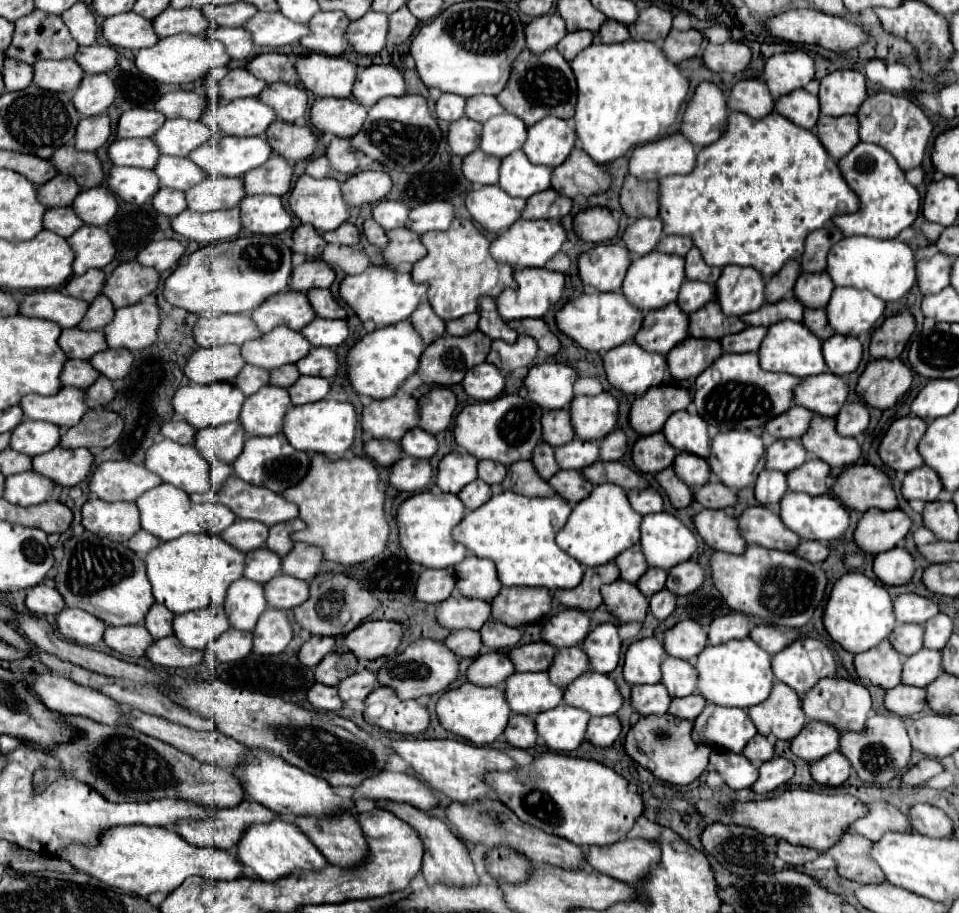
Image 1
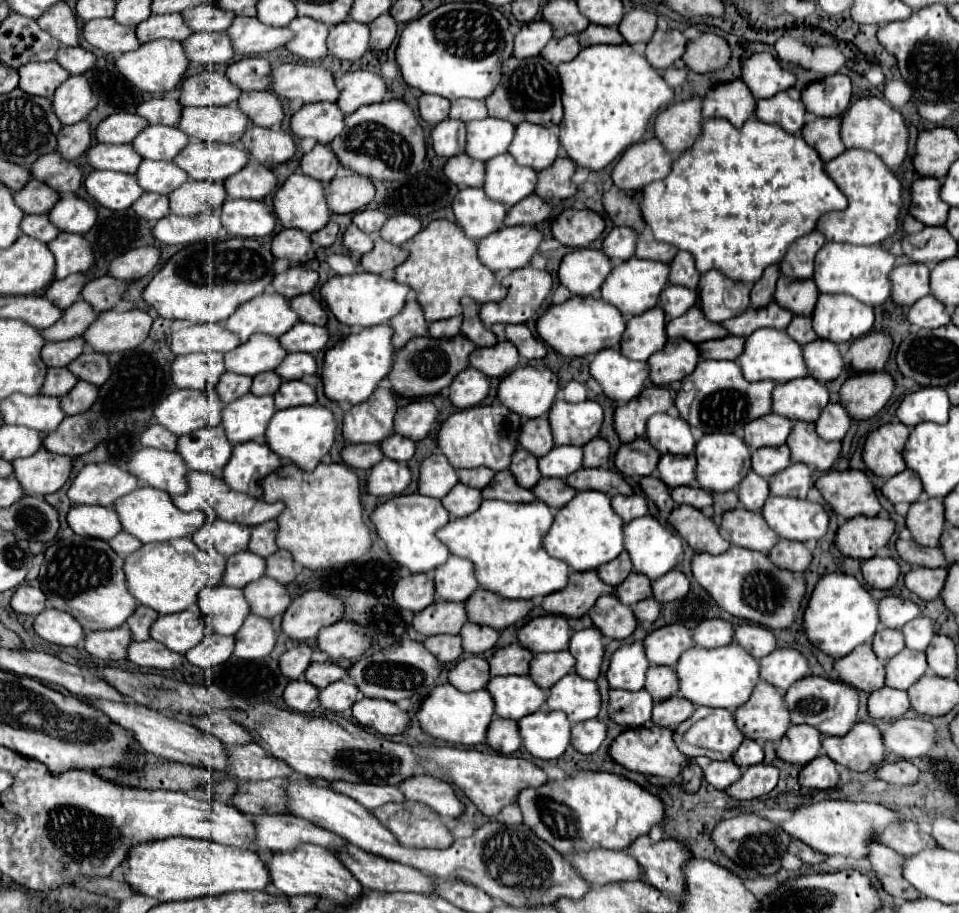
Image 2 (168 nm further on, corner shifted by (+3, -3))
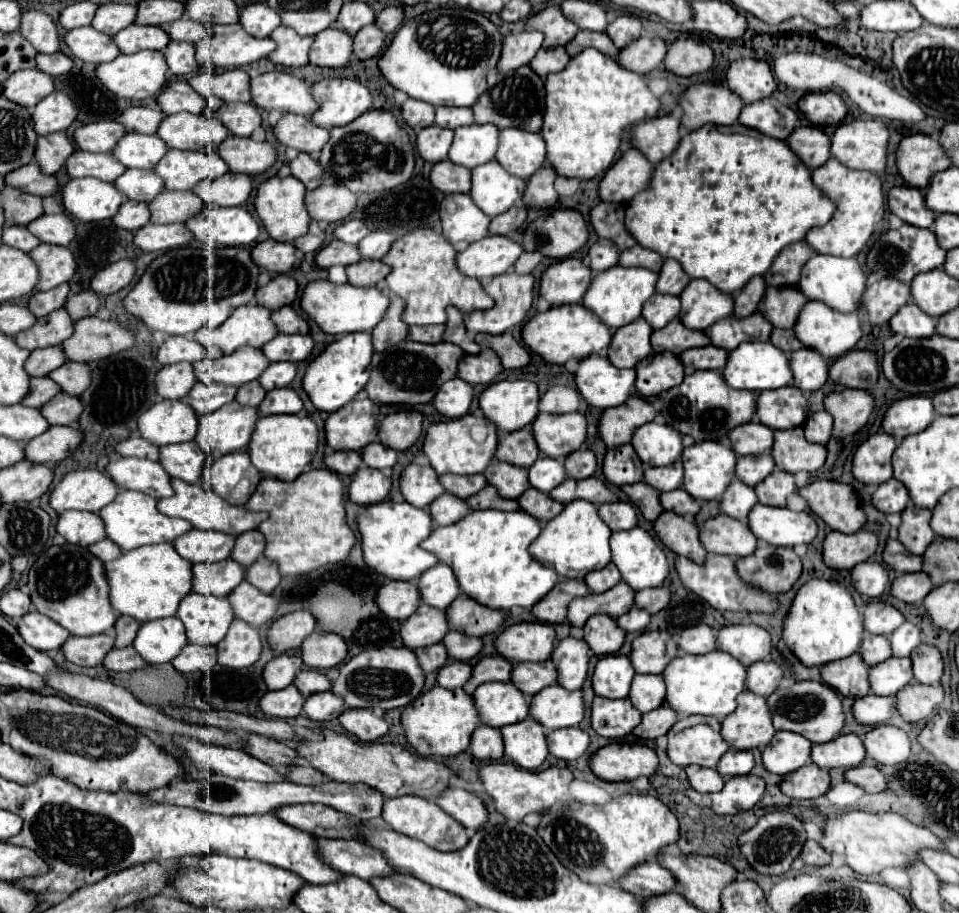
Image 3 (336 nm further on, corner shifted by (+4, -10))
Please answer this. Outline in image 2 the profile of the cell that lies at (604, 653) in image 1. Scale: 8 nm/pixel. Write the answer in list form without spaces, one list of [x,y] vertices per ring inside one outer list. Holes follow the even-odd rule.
[[[597,628],[579,630],[569,640],[569,652],[573,654],[575,672],[585,680],[597,680],[603,662],[603,636]]]

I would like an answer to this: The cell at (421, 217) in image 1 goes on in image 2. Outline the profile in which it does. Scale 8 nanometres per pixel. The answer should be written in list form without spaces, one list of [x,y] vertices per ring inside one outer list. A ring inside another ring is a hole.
[[[397,214],[397,216],[391,216],[385,226],[379,230],[379,236],[385,240],[385,242],[391,242],[391,244],[405,244],[409,238],[413,238],[419,230],[421,230],[421,222],[415,218],[415,216],[409,216],[409,214]]]

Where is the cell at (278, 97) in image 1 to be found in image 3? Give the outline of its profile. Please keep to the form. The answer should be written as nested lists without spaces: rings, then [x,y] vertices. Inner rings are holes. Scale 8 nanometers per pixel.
[[[224,103],[218,113],[230,133],[238,137],[250,137],[262,125],[260,111],[252,103]]]

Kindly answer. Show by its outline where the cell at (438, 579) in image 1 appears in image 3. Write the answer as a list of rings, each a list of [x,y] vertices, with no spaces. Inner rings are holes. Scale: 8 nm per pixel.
[[[388,581],[378,589],[378,607],[392,619],[406,621],[420,607],[420,591],[414,581]]]

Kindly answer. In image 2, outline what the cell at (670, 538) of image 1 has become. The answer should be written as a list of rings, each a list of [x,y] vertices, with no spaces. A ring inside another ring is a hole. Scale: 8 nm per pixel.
[[[641,516],[633,522],[627,522],[623,526],[623,546],[625,550],[629,552],[629,558],[631,558],[631,564],[633,564],[633,572],[639,572],[639,574],[645,574],[649,580],[657,580],[661,578],[663,574],[667,574],[669,570],[673,570],[677,566],[677,560],[679,556],[683,554],[683,542],[681,538],[661,526],[653,516]]]

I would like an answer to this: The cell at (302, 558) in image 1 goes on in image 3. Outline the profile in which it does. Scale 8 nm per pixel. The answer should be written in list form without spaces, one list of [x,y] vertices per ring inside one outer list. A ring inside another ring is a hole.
[[[260,557],[256,565],[250,565],[246,571],[246,581],[264,593],[272,593],[272,589],[276,589],[276,585],[280,583],[280,579],[282,577],[276,563],[268,561],[266,557]]]

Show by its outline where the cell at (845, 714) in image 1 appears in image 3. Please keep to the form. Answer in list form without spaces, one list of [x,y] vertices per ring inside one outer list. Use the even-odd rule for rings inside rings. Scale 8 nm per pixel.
[[[796,681],[788,689],[778,689],[768,697],[774,727],[794,731],[810,739],[812,743],[828,743],[836,739],[844,727],[844,707],[834,689],[818,681]]]

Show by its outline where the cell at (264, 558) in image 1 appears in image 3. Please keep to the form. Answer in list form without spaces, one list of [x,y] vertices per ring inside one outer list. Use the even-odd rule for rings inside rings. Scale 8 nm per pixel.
[[[224,559],[216,565],[210,565],[210,573],[200,577],[200,565],[194,565],[194,591],[226,597],[246,579],[246,567],[236,563],[234,559]]]

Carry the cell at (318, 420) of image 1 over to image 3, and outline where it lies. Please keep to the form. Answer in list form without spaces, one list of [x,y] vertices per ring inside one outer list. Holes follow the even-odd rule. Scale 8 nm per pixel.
[[[268,415],[256,423],[256,435],[248,445],[248,453],[256,469],[282,481],[292,481],[310,465],[318,451],[318,427],[308,415]]]

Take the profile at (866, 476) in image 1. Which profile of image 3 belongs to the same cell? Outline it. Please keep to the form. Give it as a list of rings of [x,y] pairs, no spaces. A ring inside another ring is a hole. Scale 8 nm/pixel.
[[[818,479],[798,493],[808,501],[810,509],[820,515],[822,521],[834,531],[856,533],[866,525],[866,513],[850,485]]]

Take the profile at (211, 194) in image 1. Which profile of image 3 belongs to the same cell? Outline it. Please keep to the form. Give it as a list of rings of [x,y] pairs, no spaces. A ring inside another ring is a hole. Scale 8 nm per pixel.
[[[162,191],[152,203],[152,223],[188,221],[204,209],[204,201],[194,191]]]

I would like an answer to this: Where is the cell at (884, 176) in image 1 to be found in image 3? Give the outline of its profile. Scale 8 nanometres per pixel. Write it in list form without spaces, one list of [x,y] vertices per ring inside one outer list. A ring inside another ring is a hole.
[[[832,157],[822,167],[812,171],[812,181],[816,183],[816,187],[828,193],[828,197],[836,203],[836,213],[826,225],[814,227],[808,231],[806,235],[808,245],[812,245],[816,253],[856,257],[862,251],[862,247],[870,241],[870,237],[874,235],[876,225],[884,219],[886,199],[884,199],[882,179],[872,171],[850,169]]]

